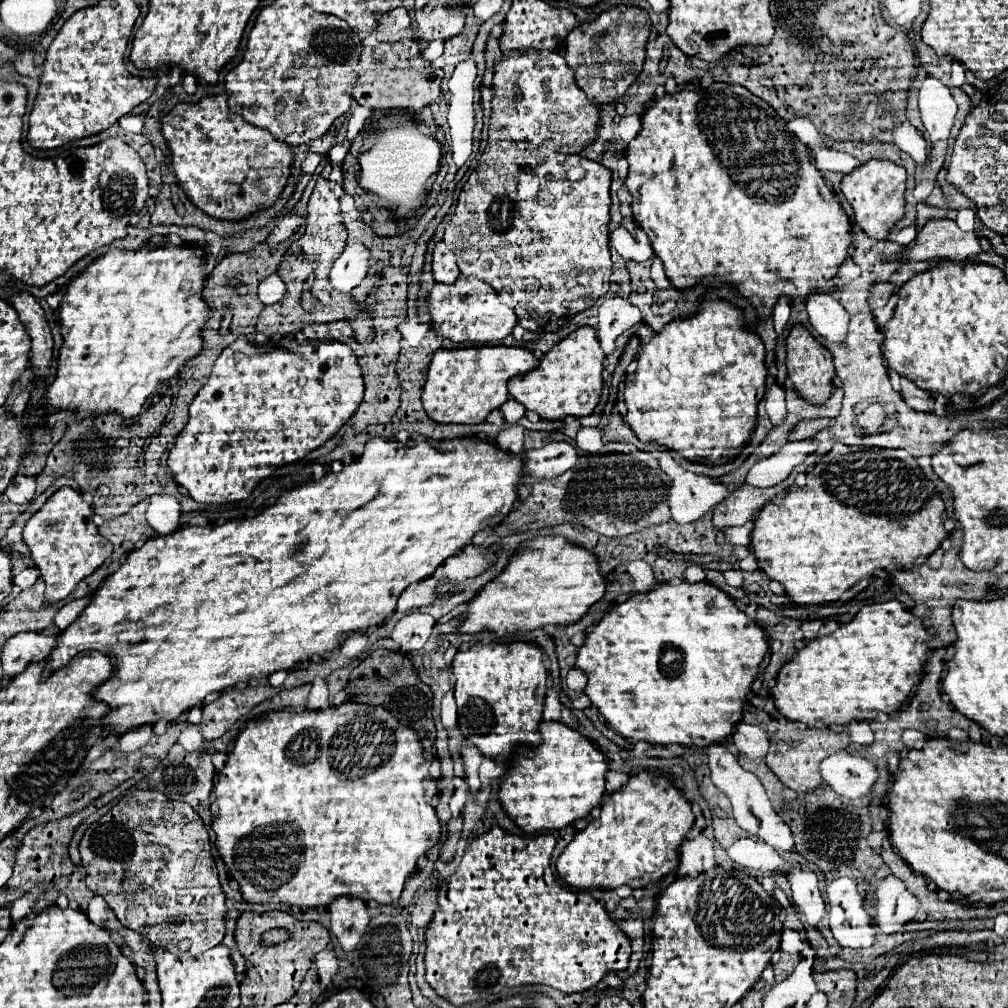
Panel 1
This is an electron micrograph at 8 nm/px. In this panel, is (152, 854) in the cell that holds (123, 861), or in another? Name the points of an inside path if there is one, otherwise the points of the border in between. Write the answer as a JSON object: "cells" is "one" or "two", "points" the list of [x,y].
{"cells":"one","points":[[127,862],[136,860]]}

